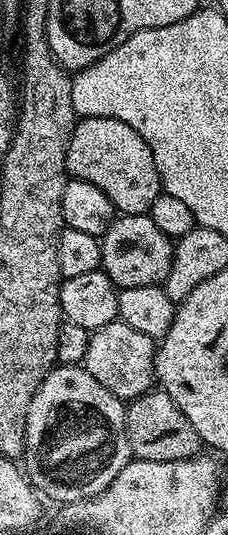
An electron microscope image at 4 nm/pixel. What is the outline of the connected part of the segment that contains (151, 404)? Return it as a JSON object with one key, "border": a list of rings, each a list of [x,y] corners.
{"border":[[[150,390],[128,401],[125,420],[126,436],[134,459],[151,462],[185,461],[202,451],[203,445],[195,426],[187,422],[187,414],[175,406],[164,390]]]}

